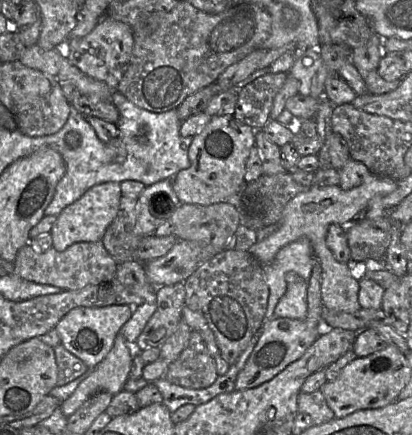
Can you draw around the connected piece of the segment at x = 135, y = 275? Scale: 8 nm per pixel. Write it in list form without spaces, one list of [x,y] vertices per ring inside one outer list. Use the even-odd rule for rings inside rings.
[[[127,261],[118,264],[116,279],[130,292],[143,298],[144,303],[156,303],[156,287],[148,281],[143,263]]]

